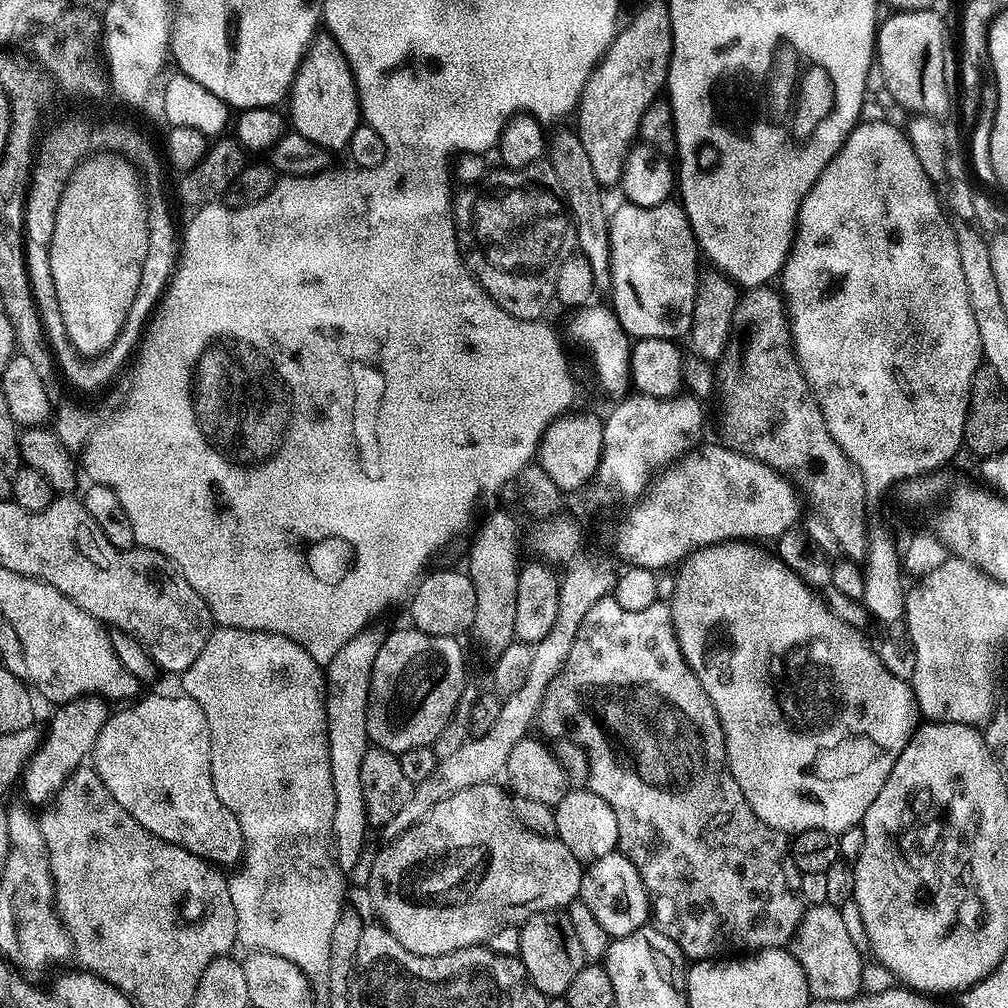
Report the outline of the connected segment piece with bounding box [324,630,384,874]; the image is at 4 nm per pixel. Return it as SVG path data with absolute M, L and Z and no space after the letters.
M365 630L359 636L352 636L334 658L326 665L324 674L324 701L326 702L326 730L330 746L330 778L334 782L334 826L332 827L332 849L336 851L337 864L345 874L351 874L364 856L364 843L368 840L370 827L366 814L366 798L362 798L362 760L370 747L366 730L366 710L370 698L370 678L374 670L374 658L382 646L381 633Z

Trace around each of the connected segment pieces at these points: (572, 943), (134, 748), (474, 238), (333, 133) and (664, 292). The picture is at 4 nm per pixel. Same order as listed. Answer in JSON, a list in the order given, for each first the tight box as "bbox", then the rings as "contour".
[{"bbox":[519,911,585,998],"contour":[[[563,911],[537,912],[519,925],[521,962],[526,966],[526,974],[530,982],[544,996],[560,998],[565,995],[574,982],[578,970],[585,966],[582,945],[574,934],[574,926],[570,926],[570,918]]]},{"bbox":[91,694,246,865],"contour":[[[183,694],[146,696],[121,707],[124,708],[121,712],[113,711],[109,715],[92,748],[91,767],[102,778],[106,790],[110,790],[114,802],[118,802],[134,822],[142,822],[150,834],[158,834],[158,838],[190,850],[190,854],[209,864],[239,865],[246,853],[242,826],[238,826],[238,818],[218,802],[218,794],[214,790],[210,726],[206,722],[206,714],[202,714],[202,706]]]},{"bbox":[454,159,576,320],"contour":[[[547,159],[538,160],[535,164],[525,168],[504,168],[500,172],[493,171],[479,186],[468,186],[463,189],[464,193],[457,195],[454,200],[454,219],[456,222],[456,237],[460,243],[460,251],[464,253],[464,263],[468,265],[472,275],[476,277],[477,282],[487,290],[490,298],[519,320],[539,320],[545,314],[548,307],[553,307],[556,298],[556,283],[558,282],[558,270],[562,267],[562,262],[566,262],[568,256],[573,255],[576,248],[576,231],[572,215],[568,213],[568,204],[564,200],[564,191],[558,182],[558,174],[549,166]]]},{"bbox":[290,35,362,153],"contour":[[[317,35],[308,48],[292,83],[291,104],[290,124],[295,132],[316,143],[321,150],[329,148],[332,152],[343,153],[347,149],[350,134],[354,134],[354,130],[362,122],[360,99],[352,71],[346,62],[346,54],[342,54],[338,42],[334,42],[332,36]]]},{"bbox":[608,202,702,341],"contour":[[[620,202],[617,208],[611,209],[608,217],[610,222],[610,266],[612,267],[612,291],[610,293],[610,307],[615,312],[622,330],[628,333],[629,337],[636,340],[645,340],[646,338],[662,338],[663,340],[679,341],[687,337],[692,328],[692,319],[694,318],[694,298],[696,297],[696,286],[700,283],[702,275],[701,269],[696,269],[696,256],[698,260],[698,245],[696,236],[692,232],[692,227],[688,221],[688,215],[684,213],[684,206],[679,202],[669,202],[659,204],[658,206],[638,206]]]}]

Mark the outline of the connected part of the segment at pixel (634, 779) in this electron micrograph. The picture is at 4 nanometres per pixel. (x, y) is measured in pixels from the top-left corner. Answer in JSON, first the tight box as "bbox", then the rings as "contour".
{"bbox":[538,596,802,961],"contour":[[[604,596],[598,602],[594,602],[594,606],[590,606],[590,611],[586,613],[586,618],[582,618],[582,626],[578,630],[578,638],[574,642],[574,647],[570,650],[570,658],[566,658],[566,662],[562,666],[562,670],[554,678],[554,682],[550,682],[550,690],[546,690],[546,698],[540,707],[540,715],[538,717],[538,728],[545,732],[545,737],[560,738],[565,735],[564,724],[572,727],[570,732],[571,739],[576,740],[582,747],[587,749],[590,758],[590,778],[588,779],[588,788],[594,794],[598,794],[598,798],[606,798],[606,802],[610,802],[610,810],[614,810],[614,815],[618,817],[618,850],[626,858],[630,858],[630,862],[634,862],[634,866],[638,870],[638,874],[642,878],[642,882],[648,891],[648,902],[650,905],[650,916],[654,921],[654,926],[662,934],[666,934],[666,938],[670,938],[680,947],[680,951],[684,953],[689,961],[707,960],[709,958],[719,957],[721,954],[728,954],[731,948],[748,948],[744,950],[759,950],[762,948],[783,948],[795,936],[800,918],[802,915],[802,904],[798,899],[797,893],[788,889],[788,880],[784,877],[784,864],[786,868],[786,857],[790,852],[790,840],[783,832],[779,832],[774,826],[768,826],[766,822],[762,822],[762,818],[758,818],[758,814],[754,814],[754,810],[750,810],[750,802],[746,802],[746,794],[742,794],[742,786],[738,786],[738,782],[734,782],[734,774],[730,774],[730,766],[728,765],[728,755],[726,754],[726,742],[724,741],[724,731],[720,725],[718,714],[714,710],[714,702],[710,702],[710,698],[706,694],[706,690],[702,690],[702,682],[698,682],[698,678],[694,674],[694,670],[689,666],[684,654],[682,646],[676,637],[676,627],[672,621],[672,610],[667,603],[658,602],[654,606],[646,606],[646,610],[622,610],[622,606],[618,606],[618,602],[612,596]]]}

